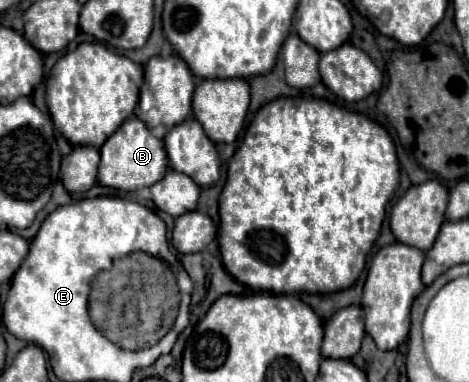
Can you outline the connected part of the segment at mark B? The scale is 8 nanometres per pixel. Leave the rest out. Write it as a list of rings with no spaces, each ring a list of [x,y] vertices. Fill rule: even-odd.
[[[137,117],[127,119],[101,147],[101,165],[99,165],[99,183],[121,189],[121,191],[137,191],[143,187],[151,187],[161,181],[167,171],[167,157],[163,149],[163,141],[153,137],[145,123]]]

